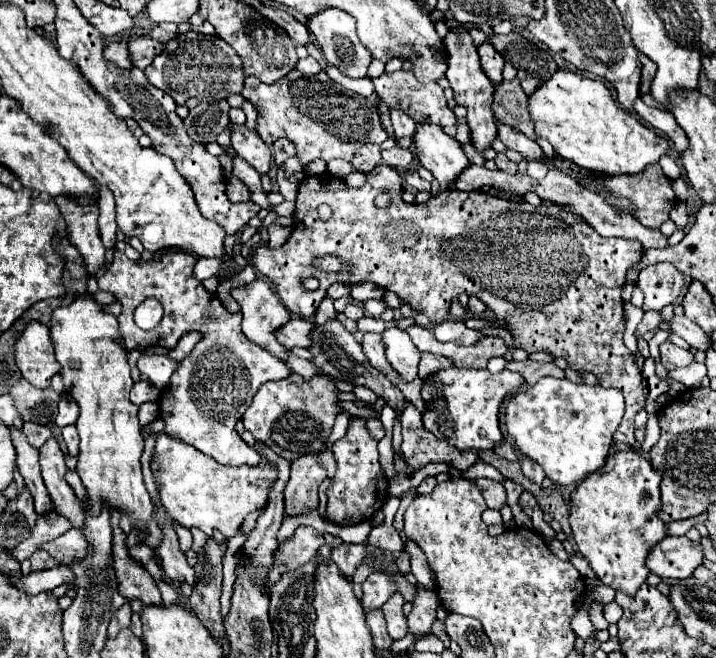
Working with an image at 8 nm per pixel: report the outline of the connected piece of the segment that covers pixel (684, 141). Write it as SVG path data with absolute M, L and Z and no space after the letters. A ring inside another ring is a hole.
M636 98L634 102L634 110L636 114L646 120L650 126L654 126L658 132L664 132L676 146L678 152L682 152L686 146L688 146L688 138L686 138L686 132L678 126L678 122L674 120L674 116L666 110L658 110L658 108L650 108L646 106L640 98Z

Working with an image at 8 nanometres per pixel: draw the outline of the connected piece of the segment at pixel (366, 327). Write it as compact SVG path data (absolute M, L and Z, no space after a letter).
M364 316L362 320L358 320L358 330L360 332L384 332L392 326L396 326L398 320L390 320L390 322L384 322L384 320L376 320L376 318L370 318L370 316Z

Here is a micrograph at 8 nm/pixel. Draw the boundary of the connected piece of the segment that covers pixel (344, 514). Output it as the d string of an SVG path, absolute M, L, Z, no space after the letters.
M354 418L346 436L332 444L332 454L338 468L328 488L328 518L338 526L370 520L386 502L388 480L378 464L378 440L368 434L364 422L366 418Z

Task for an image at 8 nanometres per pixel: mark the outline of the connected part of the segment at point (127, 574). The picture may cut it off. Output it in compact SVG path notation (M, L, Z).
M110 512L112 514L112 530L114 530L114 570L118 578L118 590L126 600L140 600L146 606L160 606L160 590L154 578L138 564L132 562L128 556L128 550L124 546L124 532L118 528L120 512Z

